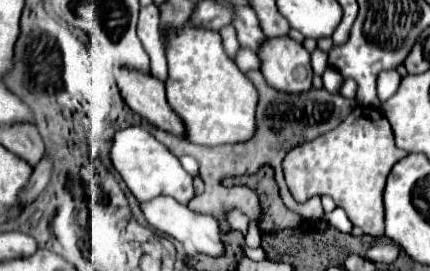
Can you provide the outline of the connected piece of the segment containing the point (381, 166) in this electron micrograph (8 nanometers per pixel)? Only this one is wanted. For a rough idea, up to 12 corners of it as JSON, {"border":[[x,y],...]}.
{"border":[[358,105],[284,159],[296,201],[330,195],[384,235],[384,187],[406,151]]}

